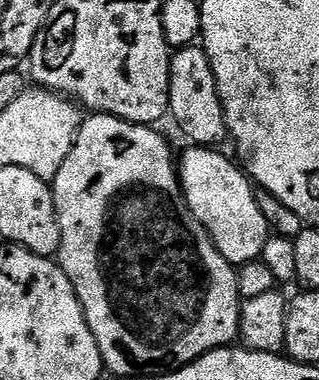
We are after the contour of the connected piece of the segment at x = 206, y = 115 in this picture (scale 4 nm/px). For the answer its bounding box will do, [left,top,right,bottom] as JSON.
[167,43,229,147]

